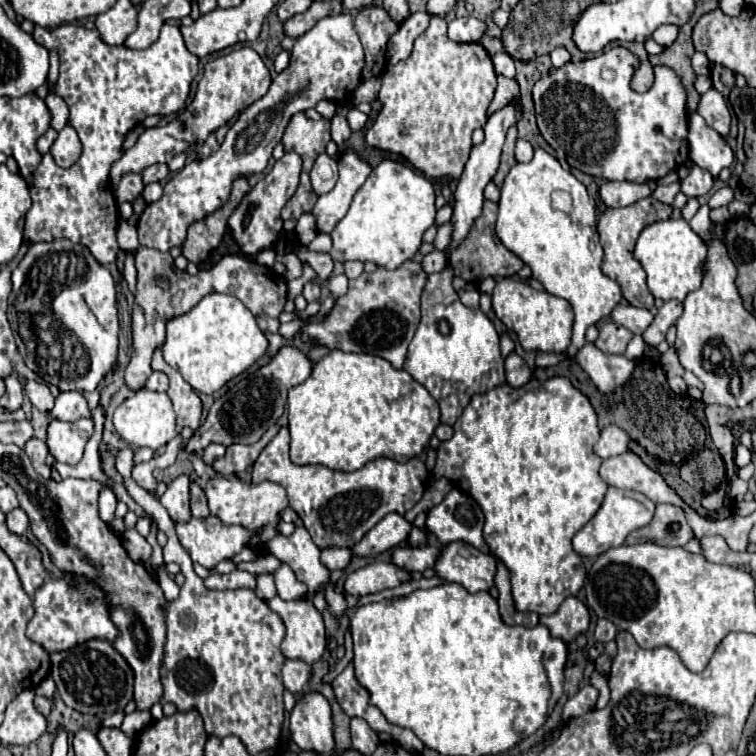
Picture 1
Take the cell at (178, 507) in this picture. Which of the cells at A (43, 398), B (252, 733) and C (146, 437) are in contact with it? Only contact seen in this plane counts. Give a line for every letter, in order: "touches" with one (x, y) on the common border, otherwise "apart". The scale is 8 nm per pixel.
A: apart
B: touches (166, 510)
C: apart

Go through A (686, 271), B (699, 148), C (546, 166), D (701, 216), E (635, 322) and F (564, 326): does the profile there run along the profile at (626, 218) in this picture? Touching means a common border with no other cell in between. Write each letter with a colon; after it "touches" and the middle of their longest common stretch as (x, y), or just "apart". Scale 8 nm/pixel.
A: touches (638, 260)
B: apart
C: touches (602, 259)
D: apart
E: touches (635, 306)
F: apart

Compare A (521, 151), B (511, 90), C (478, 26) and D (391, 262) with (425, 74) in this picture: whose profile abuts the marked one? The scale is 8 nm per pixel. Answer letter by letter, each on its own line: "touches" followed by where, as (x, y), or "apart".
A: apart
B: touches (493, 95)
C: touches (457, 40)
D: touches (418, 171)

